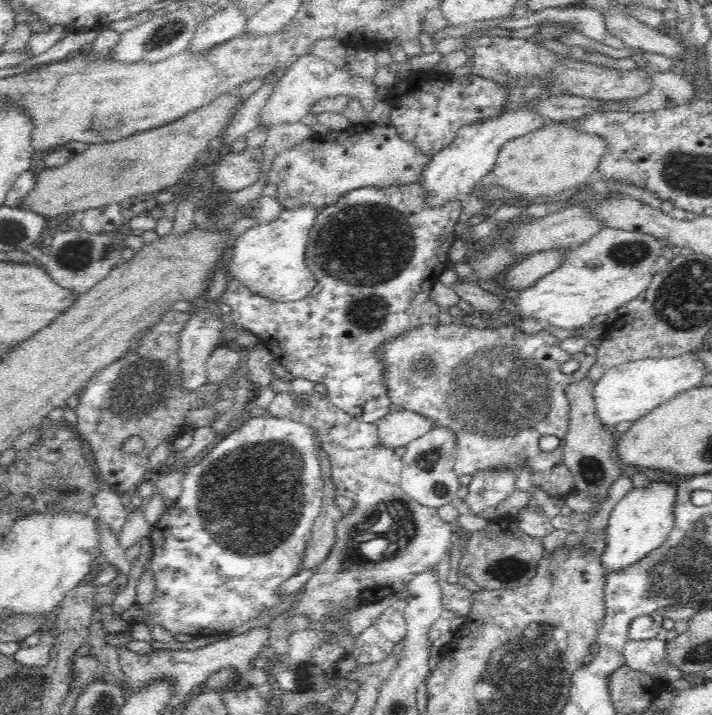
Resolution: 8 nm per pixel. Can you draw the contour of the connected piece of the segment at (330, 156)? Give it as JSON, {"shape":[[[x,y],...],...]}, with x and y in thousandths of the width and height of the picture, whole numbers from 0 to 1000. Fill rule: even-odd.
{"shape":[[[515,168],[486,183],[447,180],[428,197],[389,215],[372,246],[376,256],[390,260],[386,277],[399,292],[434,285],[449,294],[506,263],[588,259],[594,235],[607,217],[590,213],[580,199],[565,196],[552,178],[524,175]]]}

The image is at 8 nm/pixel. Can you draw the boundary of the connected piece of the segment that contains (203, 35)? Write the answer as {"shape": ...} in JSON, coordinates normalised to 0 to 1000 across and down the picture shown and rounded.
{"shape":[[[322,3],[310,15],[281,31],[263,70],[270,71],[272,77],[281,77],[306,62],[337,52],[344,45],[347,28],[341,11],[336,6]]]}

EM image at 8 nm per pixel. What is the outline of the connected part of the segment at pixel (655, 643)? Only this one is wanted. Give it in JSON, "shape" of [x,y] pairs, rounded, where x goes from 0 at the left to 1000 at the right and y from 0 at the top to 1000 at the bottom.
{"shape":[[[919,891],[910,895],[882,894],[875,906],[878,929],[890,938],[907,940],[912,945],[930,951],[949,952],[961,941],[944,933],[934,917],[934,897]]]}

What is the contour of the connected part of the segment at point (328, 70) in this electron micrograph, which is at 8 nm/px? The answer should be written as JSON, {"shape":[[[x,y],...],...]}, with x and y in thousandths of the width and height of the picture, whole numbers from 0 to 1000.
{"shape":[[[433,74],[419,81],[407,95],[393,106],[392,117],[383,127],[379,140],[375,140],[368,151],[364,176],[381,178],[393,173],[412,173],[421,171],[430,161],[435,159],[435,150],[448,140],[469,134],[489,134],[492,138],[503,138],[514,158],[524,154],[528,145],[529,130],[535,126],[524,110],[514,112],[492,103],[490,92],[471,92],[466,87]]]}

